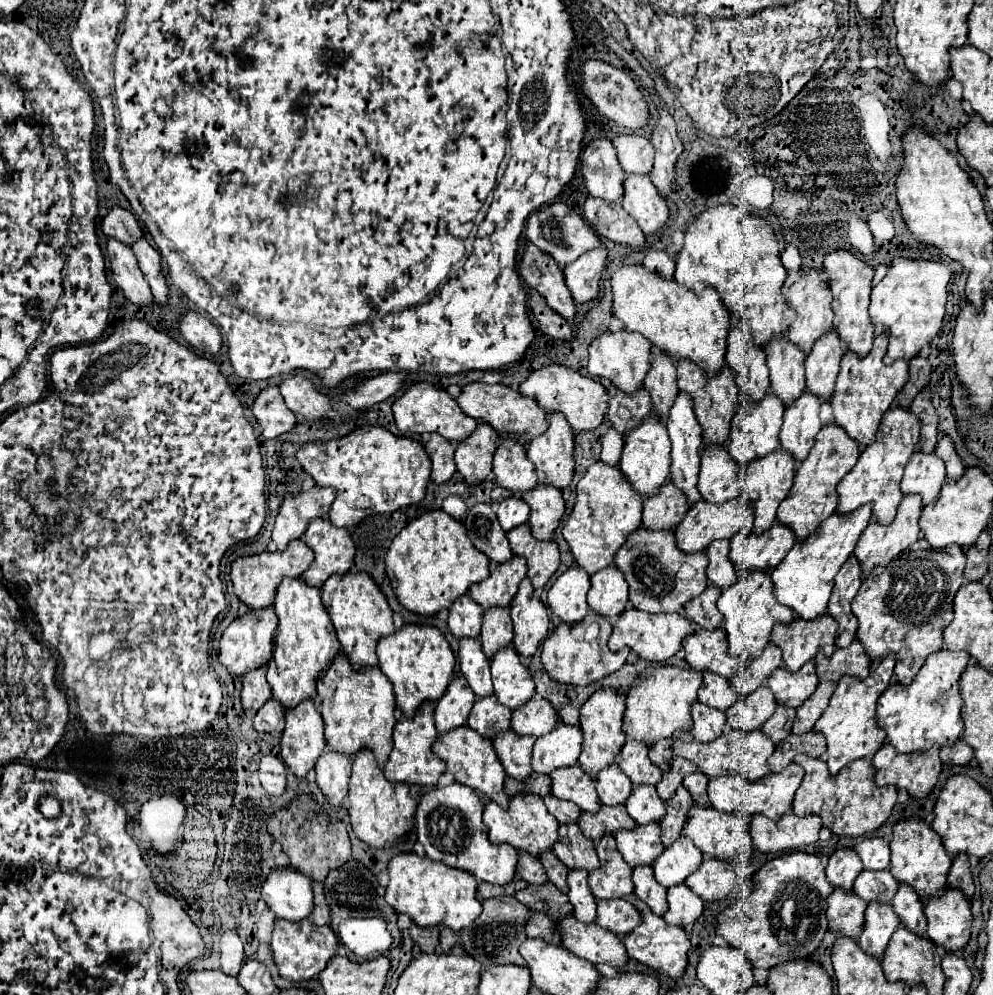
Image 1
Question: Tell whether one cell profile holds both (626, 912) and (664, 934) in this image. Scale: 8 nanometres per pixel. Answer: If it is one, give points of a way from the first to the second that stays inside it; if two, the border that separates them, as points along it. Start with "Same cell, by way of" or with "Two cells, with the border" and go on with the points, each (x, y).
Two cells, with the border (623, 940), (633, 929), (636, 929), (642, 923), (641, 913), (639, 913), (637, 907), (628, 898)

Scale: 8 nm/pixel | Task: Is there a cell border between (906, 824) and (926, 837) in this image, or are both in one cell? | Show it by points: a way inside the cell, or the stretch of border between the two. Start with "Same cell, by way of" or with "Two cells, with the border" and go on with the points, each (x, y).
Same cell, by way of (925, 830)

